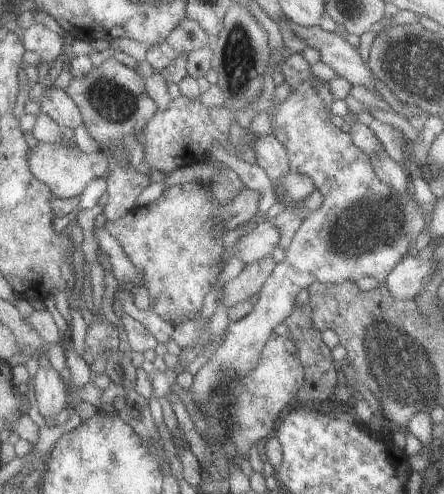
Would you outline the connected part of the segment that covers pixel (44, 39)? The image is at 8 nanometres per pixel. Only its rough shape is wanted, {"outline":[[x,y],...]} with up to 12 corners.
{"outline":[[39,20],[24,30],[22,44],[51,64],[63,37]]}

